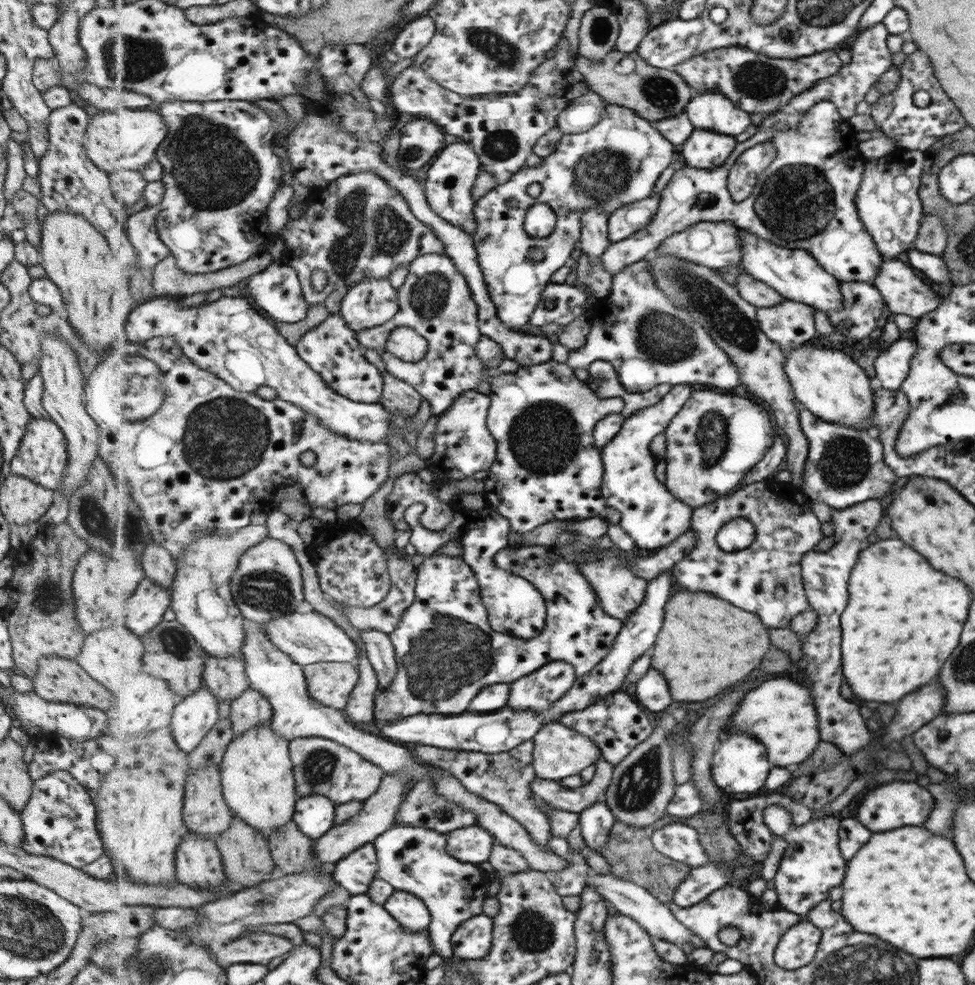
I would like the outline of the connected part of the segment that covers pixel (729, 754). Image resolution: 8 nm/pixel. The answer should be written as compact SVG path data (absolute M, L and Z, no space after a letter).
M731 731L726 739L719 742L712 759L712 767L713 780L725 794L743 794L761 791L766 787L766 781L774 765L767 756L765 744L761 744L747 732Z

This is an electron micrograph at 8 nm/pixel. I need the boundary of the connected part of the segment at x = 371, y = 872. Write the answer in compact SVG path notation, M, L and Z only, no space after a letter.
M367 843L335 864L334 880L353 895L366 893L378 877L378 870L376 847Z

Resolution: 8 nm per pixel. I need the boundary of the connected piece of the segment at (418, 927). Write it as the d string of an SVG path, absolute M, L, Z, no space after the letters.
M396 890L384 908L410 931L421 932L430 928L431 911L423 900L410 892Z

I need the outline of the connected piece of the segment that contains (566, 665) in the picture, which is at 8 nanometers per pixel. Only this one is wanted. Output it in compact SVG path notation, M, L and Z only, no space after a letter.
M550 661L538 671L511 684L507 707L532 709L533 712L547 710L570 690L577 677L575 667L570 662Z

